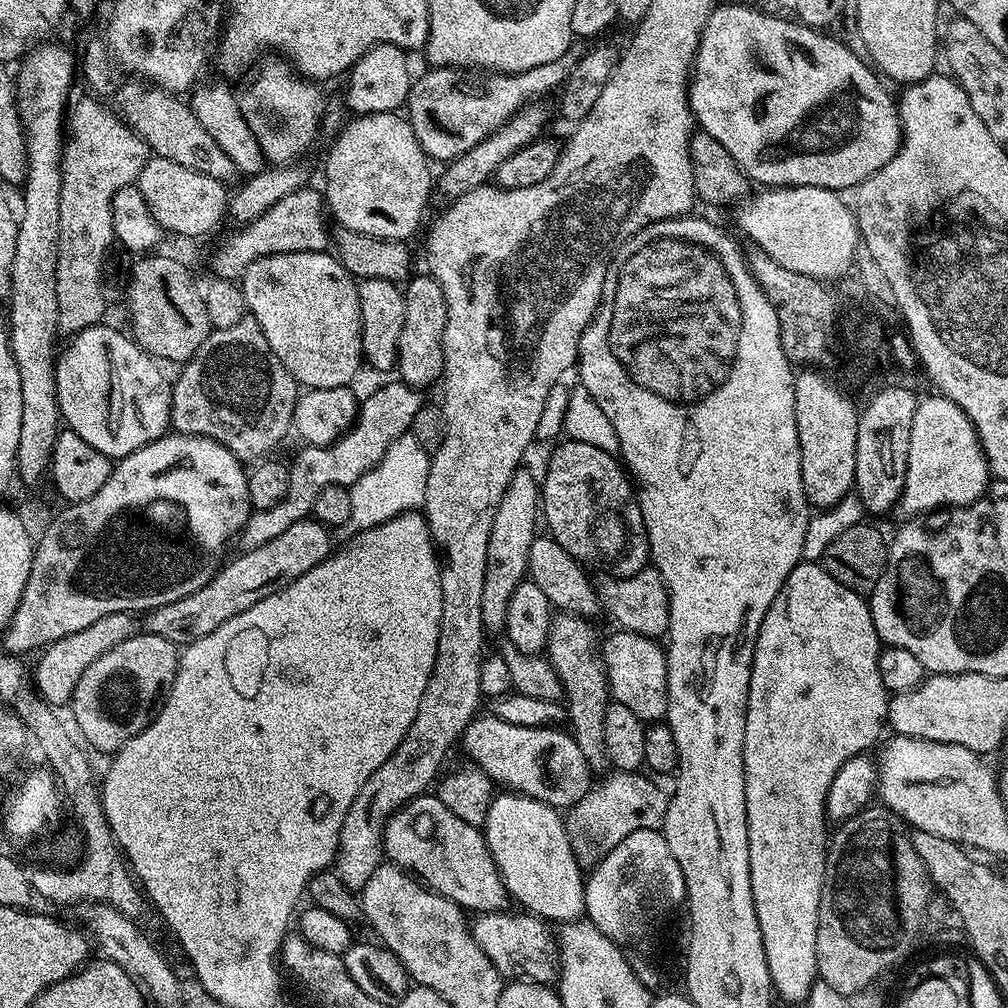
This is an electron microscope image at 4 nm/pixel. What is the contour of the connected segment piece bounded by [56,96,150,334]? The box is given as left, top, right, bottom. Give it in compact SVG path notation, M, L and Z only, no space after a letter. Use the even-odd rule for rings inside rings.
M84 96L71 109L70 131L66 136L64 160L60 164L62 194L58 198L58 266L56 267L56 289L58 290L58 326L60 332L75 334L83 328L101 323L104 316L104 259L112 244L114 248L114 226L112 225L112 203L114 194L122 186L136 184L139 172L150 157L148 143L135 130L120 119L111 107L92 96Z

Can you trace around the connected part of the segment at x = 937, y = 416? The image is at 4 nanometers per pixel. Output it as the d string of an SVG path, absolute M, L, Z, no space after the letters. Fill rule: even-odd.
M939 394L919 401L914 410L910 433L906 482L900 495L899 511L912 518L942 508L961 508L973 504L988 490L990 473L978 434L957 404Z

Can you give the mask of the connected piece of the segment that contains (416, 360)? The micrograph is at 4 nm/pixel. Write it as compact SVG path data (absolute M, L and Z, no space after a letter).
M427 274L413 275L403 285L402 291L406 302L406 318L398 338L396 368L400 372L399 379L409 388L424 390L427 384L435 380L437 383L444 374L442 334L446 324L446 298L442 294L442 286L438 286L436 279Z

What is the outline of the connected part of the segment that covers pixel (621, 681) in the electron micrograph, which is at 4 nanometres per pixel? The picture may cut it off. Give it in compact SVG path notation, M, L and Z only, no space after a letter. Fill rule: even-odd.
M616 630L602 644L602 659L608 674L608 691L615 703L634 710L645 722L660 722L668 715L665 649L657 641L623 630ZM660 647L660 648L659 648Z

